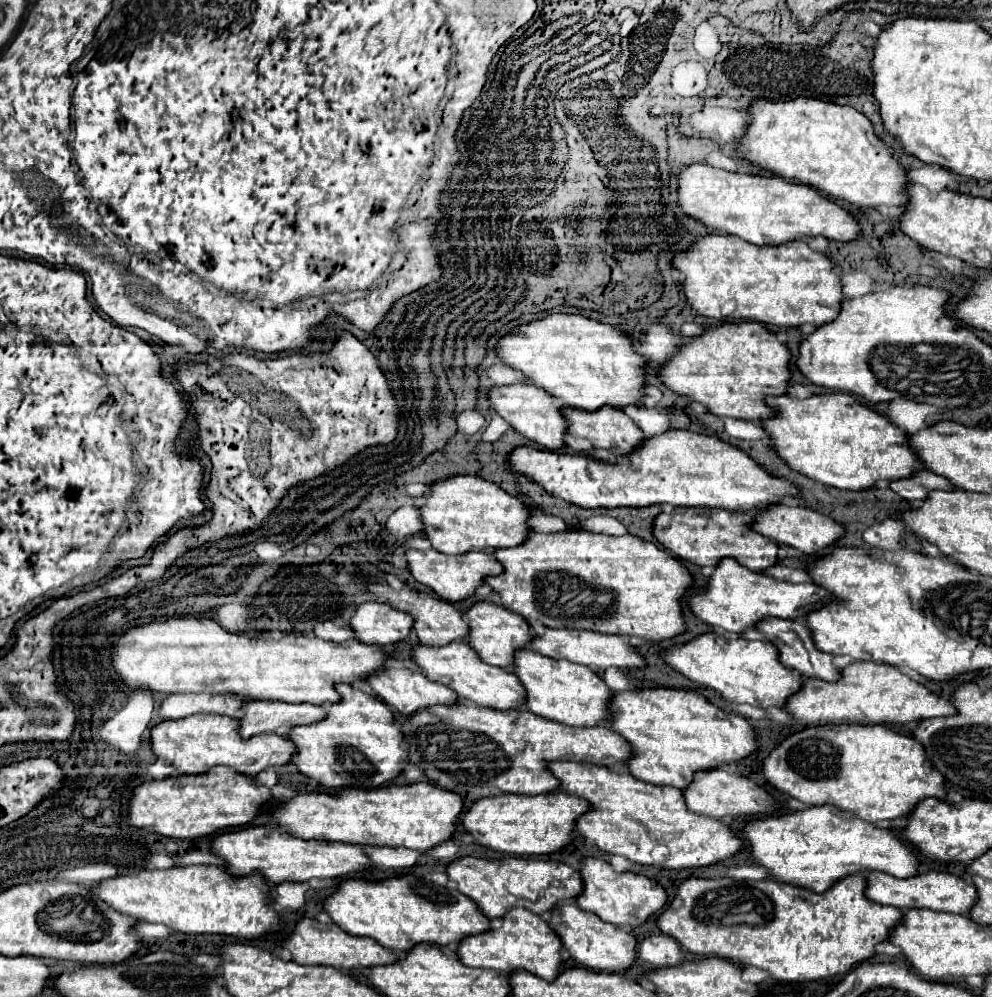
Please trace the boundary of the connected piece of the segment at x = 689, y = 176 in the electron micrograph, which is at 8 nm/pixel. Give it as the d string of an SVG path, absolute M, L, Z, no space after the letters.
M690 165L680 173L680 207L686 215L702 221L718 233L736 235L754 245L784 245L802 237L826 237L832 241L856 241L862 227L850 211L836 205L816 189L790 183L782 177L756 177L728 173L710 165Z

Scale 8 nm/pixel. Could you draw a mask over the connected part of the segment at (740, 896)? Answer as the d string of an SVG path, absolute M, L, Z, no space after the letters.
M848 875L834 883L826 893L798 889L796 885L774 881L738 879L688 879L678 887L674 901L662 911L658 927L674 937L684 951L700 957L722 957L740 965L754 965L782 981L814 981L832 975L846 975L862 961L876 955L876 945L890 939L890 929L902 923L902 911L872 903L866 897L866 877Z

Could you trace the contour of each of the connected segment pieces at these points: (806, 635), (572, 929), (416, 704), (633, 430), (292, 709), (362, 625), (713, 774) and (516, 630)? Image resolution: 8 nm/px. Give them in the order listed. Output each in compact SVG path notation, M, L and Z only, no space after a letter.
M764 619L762 623L756 625L758 631L762 631L780 651L780 661L806 675L806 677L818 677L822 681L838 681L842 677L842 671L832 663L832 655L820 651L816 645L814 645L814 639L812 639L812 631L808 625L804 625L802 621L786 621L786 619Z
M564 903L562 907L558 905L552 911L552 919L550 919L550 927L560 935L564 949L572 955L572 959L584 967L588 967L590 971L626 971L634 965L636 959L636 937L616 925L604 923L600 917L596 917L594 913L582 911L580 907L572 905L572 903Z
M386 667L382 673L374 673L370 679L366 679L364 683L368 683L372 687L372 691L388 705L392 705L398 713L402 715L416 715L432 705L456 705L458 703L458 695L448 689L442 683L430 681L426 679L420 671L410 671L410 669L396 669L396 667Z
M602 407L596 413L588 413L588 411L580 411L580 409L566 409L564 413L566 413L564 417L568 419L568 425L570 425L570 429L568 429L570 435L584 437L594 445L594 449L608 451L616 457L628 457L644 441L642 429L624 411L620 411L616 407Z
M248 701L244 705L244 719L240 719L240 731L244 737L274 733L292 729L294 725L310 725L322 721L326 709L308 703L286 701Z
M368 601L358 605L350 619L350 625L358 641L384 647L406 639L414 625L414 619L410 619L408 613L398 611L390 605Z
M724 769L698 773L694 777L694 783L688 789L684 789L684 799L686 799L686 805L690 811L723 821L726 819L732 821L736 817L746 817L746 815L762 817L762 815L772 815L774 811L778 811L778 801L768 791L758 787L752 779L730 775Z
M476 603L472 609L466 611L466 617L470 619L470 647L478 651L482 661L494 665L512 669L514 653L528 647L532 641L532 627L526 619L522 619L518 613L512 613L500 605L494 603Z

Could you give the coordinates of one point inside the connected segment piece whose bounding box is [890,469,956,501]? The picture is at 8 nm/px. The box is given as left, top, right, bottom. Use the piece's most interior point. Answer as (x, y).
(916, 488)

